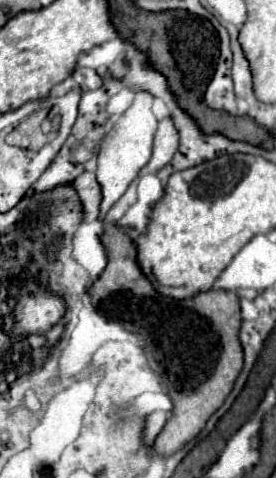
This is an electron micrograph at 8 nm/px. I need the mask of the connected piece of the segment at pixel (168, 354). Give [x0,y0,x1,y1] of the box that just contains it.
[91,225,243,455]

